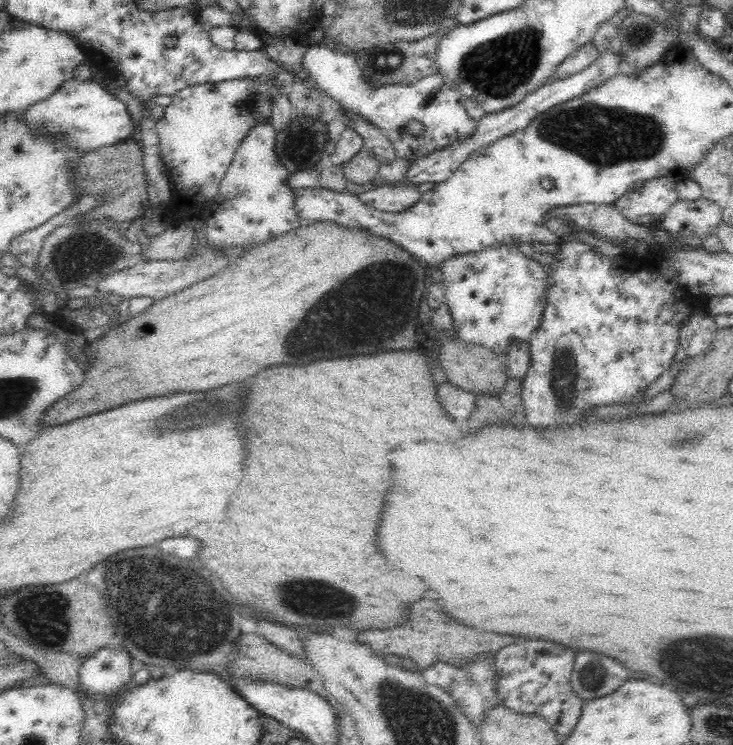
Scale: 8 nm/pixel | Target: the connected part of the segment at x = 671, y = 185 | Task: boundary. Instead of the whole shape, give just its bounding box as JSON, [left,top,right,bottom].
[612,177,678,226]

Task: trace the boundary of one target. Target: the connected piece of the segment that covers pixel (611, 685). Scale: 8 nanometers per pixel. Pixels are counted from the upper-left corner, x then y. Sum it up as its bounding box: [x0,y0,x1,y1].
[570,652,628,701]

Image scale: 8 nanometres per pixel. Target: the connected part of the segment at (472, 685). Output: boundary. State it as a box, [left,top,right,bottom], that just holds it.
[418,654,498,728]

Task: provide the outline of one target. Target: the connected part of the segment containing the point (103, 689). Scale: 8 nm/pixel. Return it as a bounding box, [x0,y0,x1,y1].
[79,645,136,699]

